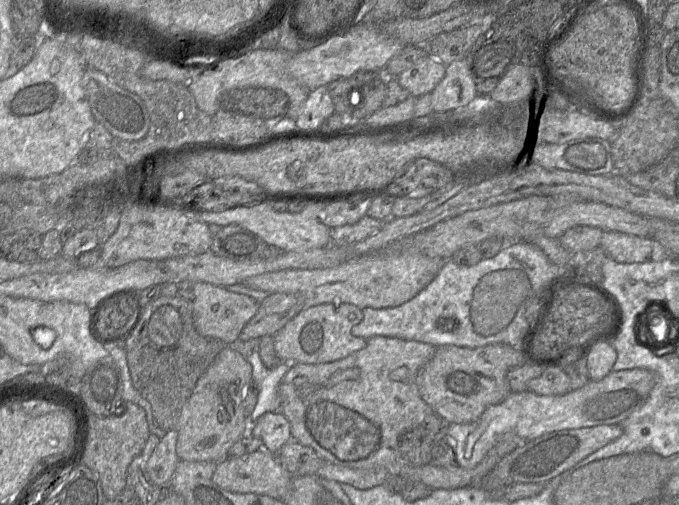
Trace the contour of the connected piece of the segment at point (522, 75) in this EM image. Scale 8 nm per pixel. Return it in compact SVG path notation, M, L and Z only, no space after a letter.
M521 63L510 65L489 97L496 104L507 106L534 97L534 89L530 87L528 68Z

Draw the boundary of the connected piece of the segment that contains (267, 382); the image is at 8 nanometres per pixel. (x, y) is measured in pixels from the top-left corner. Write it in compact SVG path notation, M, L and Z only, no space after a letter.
M254 351L246 359L252 365L253 384L258 394L257 404L249 418L250 422L254 422L267 412L280 410L281 399L278 394L278 386L292 364L282 361L276 368L267 368L259 351Z

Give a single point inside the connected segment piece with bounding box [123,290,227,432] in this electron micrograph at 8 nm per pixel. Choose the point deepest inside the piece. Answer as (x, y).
(166, 356)

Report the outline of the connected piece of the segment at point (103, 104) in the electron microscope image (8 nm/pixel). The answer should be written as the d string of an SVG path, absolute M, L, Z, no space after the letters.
M88 67L82 78L82 87L96 123L102 124L115 139L138 141L145 137L150 117L144 102L137 95L119 87L103 72Z

